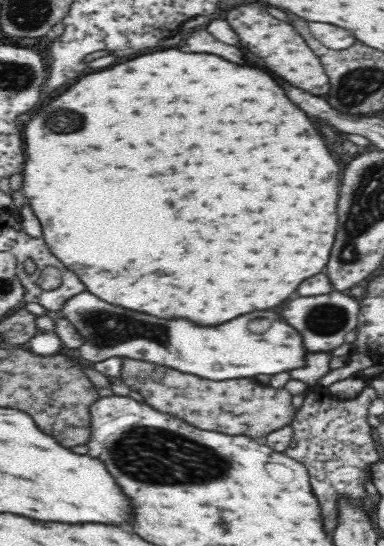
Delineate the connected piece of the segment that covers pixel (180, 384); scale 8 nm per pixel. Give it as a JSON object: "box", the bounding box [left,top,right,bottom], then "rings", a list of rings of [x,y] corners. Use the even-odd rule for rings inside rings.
{"box":[120,357,294,441],"rings":[[[122,357],[120,377],[131,390],[138,391],[150,407],[174,414],[196,428],[220,430],[222,434],[246,435],[263,441],[271,432],[280,431],[294,420],[293,395],[284,388],[260,386],[252,378],[236,378],[232,382],[208,382],[194,374],[180,374],[158,364]]]}

